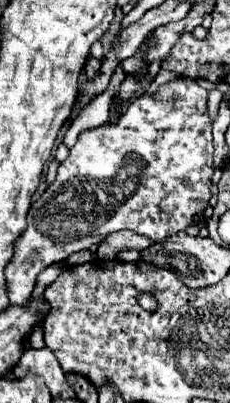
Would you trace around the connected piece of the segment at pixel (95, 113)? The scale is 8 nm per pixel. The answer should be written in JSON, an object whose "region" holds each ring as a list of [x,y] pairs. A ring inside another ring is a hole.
{"region":[[[117,65],[117,69],[113,71],[111,79],[109,79],[109,85],[103,93],[99,93],[97,97],[93,97],[83,109],[81,113],[71,121],[71,125],[67,127],[67,133],[65,133],[65,139],[63,143],[71,149],[79,137],[81,131],[85,129],[91,129],[91,127],[99,127],[103,123],[109,121],[109,107],[111,107],[111,99],[113,99],[113,93],[117,91],[119,83],[123,83],[125,79],[125,71],[121,65]]]}

